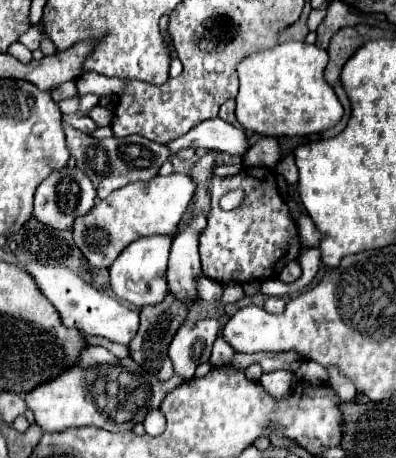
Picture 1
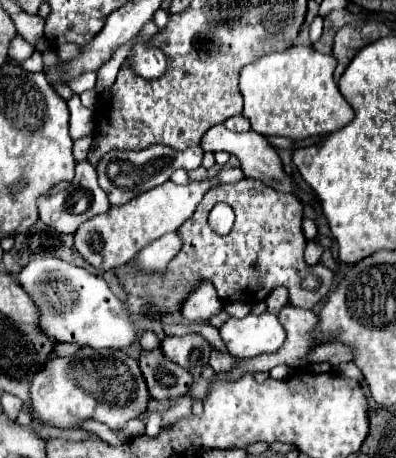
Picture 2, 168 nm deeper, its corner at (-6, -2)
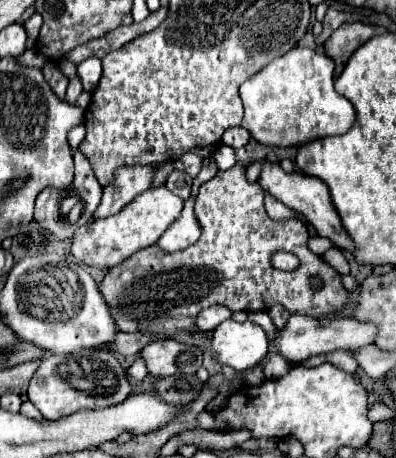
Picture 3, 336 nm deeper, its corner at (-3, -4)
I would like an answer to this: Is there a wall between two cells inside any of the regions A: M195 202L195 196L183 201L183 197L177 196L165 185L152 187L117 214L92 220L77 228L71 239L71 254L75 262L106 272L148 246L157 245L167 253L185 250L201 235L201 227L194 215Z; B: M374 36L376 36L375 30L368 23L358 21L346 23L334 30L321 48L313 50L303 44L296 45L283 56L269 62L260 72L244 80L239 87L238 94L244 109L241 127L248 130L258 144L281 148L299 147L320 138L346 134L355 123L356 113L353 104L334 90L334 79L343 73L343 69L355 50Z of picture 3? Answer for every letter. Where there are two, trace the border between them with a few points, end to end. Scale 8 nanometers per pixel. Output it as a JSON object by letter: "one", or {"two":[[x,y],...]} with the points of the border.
{"A":{"two":[[184,201],[180,214],[158,238],[155,242],[156,244]]},"B":{"two":[[320,49],[333,61],[334,78]]}}

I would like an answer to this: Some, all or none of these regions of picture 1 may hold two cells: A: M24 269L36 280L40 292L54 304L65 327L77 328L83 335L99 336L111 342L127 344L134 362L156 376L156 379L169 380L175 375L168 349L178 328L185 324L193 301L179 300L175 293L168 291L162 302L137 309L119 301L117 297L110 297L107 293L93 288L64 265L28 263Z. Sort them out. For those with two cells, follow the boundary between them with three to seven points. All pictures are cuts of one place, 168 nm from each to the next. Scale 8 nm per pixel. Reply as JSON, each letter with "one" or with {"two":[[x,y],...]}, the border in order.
{"A":{"two":[[139,309],[138,329],[128,344]]}}

